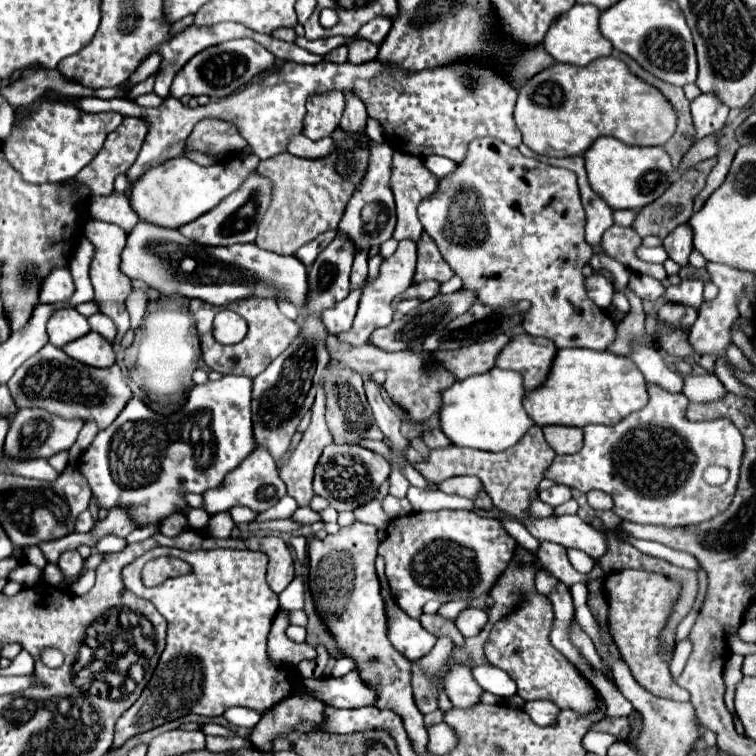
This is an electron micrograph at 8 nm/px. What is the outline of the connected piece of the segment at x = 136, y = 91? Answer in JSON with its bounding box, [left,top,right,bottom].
[130,74,156,100]

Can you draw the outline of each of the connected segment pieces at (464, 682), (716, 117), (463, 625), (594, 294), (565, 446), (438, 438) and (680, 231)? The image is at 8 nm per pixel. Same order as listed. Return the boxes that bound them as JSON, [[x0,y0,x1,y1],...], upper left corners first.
[[444,662,484,708],[692,94,730,142],[456,608,488,638],[586,272,614,309],[544,426,582,452],[424,430,452,448],[664,222,692,266]]

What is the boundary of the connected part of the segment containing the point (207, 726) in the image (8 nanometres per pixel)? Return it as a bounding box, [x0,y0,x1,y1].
[201,722,234,737]

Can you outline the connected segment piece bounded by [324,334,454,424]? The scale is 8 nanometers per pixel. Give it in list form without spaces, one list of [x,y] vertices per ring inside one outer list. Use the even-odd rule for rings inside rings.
[[[326,336],[326,348],[332,356],[332,360],[340,360],[342,364],[350,366],[352,370],[356,372],[376,372],[376,370],[386,370],[386,382],[384,382],[384,388],[390,396],[390,400],[402,408],[406,414],[408,414],[408,420],[414,422],[414,424],[422,424],[426,422],[432,414],[438,414],[440,412],[440,392],[444,388],[450,388],[454,384],[454,376],[446,370],[440,370],[440,368],[426,368],[426,360],[428,360],[428,354],[426,352],[412,352],[412,350],[406,350],[406,352],[384,352],[380,348],[374,348],[374,346],[358,346],[358,348],[350,348],[350,344],[344,344],[340,342],[336,336]]]

